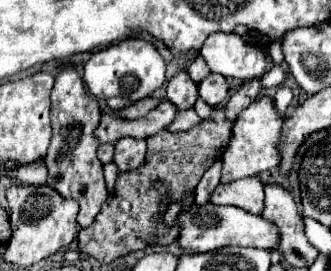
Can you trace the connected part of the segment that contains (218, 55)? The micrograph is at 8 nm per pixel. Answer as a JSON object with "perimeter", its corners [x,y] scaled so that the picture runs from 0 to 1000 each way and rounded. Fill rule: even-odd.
{"perimeter":[[[707,118],[628,133],[604,199],[640,266],[659,266],[683,288],[773,295],[804,258],[792,185]]]}

